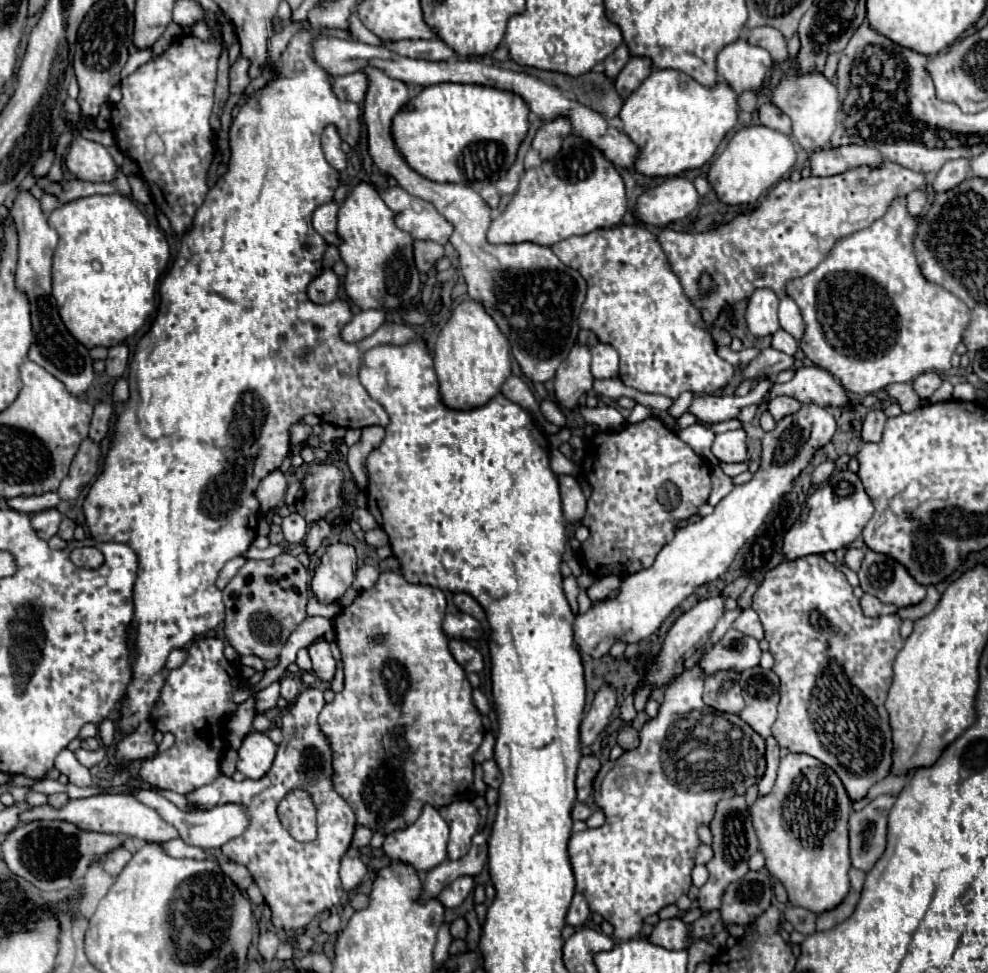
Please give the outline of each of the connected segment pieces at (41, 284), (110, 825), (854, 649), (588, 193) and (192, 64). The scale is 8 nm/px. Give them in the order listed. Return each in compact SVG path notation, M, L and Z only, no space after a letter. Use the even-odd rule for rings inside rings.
M18 189L18 195L14 199L14 205L12 205L10 213L14 217L18 237L20 237L20 257L18 257L18 269L16 269L16 285L18 285L18 289L22 289L28 295L30 307L32 307L34 343L30 345L28 357L30 357L30 361L38 363L48 373L52 373L56 379L60 379L72 395L82 395L94 379L92 357L88 355L88 349L82 343L78 343L70 335L70 331L64 327L64 323L58 315L56 299L52 297L50 269L52 269L52 255L54 255L56 243L58 243L58 233L48 227L48 219L40 209L40 199L36 199L26 189Z
M94 795L84 799L68 799L64 807L54 809L52 805L40 805L30 807L28 811L22 811L18 817L22 823L38 821L38 819L58 819L74 823L76 827L82 827L82 831L98 831L98 833L112 833L112 835L130 835L142 841L170 841L178 837L178 831L174 831L172 825L168 825L156 809L136 801L130 795Z
M804 555L778 563L756 589L752 609L760 615L774 657L772 671L780 677L780 705L772 735L780 747L812 755L826 763L842 779L850 801L864 799L868 789L888 777L892 769L894 743L884 701L892 685L892 663L904 647L904 639L900 637L902 619L898 615L866 617L846 575L834 563L828 563L824 555Z
M570 133L562 149L556 155L554 161L542 161L540 167L528 169L522 179L516 195L512 201L506 205L506 209L492 221L488 229L488 241L490 243L522 243L522 241L532 241L538 245L552 247L554 243L572 237L572 235L586 235L594 229L602 227L614 227L622 221L626 213L626 191L624 191L624 181L618 173L618 169L602 155L598 147L588 143L586 139Z
M194 35L178 37L162 55L152 57L134 73L122 79L122 99L112 107L112 131L118 135L120 147L128 151L140 165L154 203L170 219L172 229L182 235L190 229L196 209L208 193L206 173L215 157L210 115L214 107L216 63L222 45L218 41L204 43ZM156 133L162 143L162 153L150 153L146 147L148 135Z

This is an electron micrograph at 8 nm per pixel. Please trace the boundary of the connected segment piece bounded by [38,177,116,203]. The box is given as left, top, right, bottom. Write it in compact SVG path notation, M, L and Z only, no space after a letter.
M42 177L38 185L42 185L46 193L56 195L62 203L68 203L68 201L74 201L86 195L94 195L94 193L114 193L116 191L114 183L88 183L80 179L70 179L66 183L52 183L46 177Z

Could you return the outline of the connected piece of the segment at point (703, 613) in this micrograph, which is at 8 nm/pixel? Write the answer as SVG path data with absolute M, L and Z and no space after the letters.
M724 595L708 597L708 599L698 601L690 611L686 611L684 615L680 615L680 617L676 619L676 623L672 625L672 629L668 631L668 635L666 635L666 639L664 639L664 645L662 645L662 651L658 653L656 665L654 665L652 671L644 677L646 685L636 691L634 706L637 712L644 710L646 699L650 697L650 693L652 693L656 687L666 685L670 677L676 677L676 675L682 673L684 661L692 659L694 653L696 653L696 657L698 657L698 655L704 651L704 647L706 647L706 643L708 643L708 639L710 639L710 635L712 635L712 631L714 631L714 627L716 627L716 623L718 623L718 619L720 619L722 613L724 613L724 603L726 603L726 597L724 597Z

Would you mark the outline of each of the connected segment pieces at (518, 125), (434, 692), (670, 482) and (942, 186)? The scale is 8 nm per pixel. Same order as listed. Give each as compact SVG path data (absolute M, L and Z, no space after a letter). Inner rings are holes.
M438 83L422 89L392 121L396 147L414 171L438 183L462 183L482 191L516 161L530 121L528 103L512 93L472 83Z
M382 571L376 585L372 589L360 591L358 599L354 599L352 605L340 609L340 613L332 619L334 621L334 633L336 633L336 645L342 653L344 661L344 689L336 693L332 703L326 703L326 707L320 713L320 727L322 733L330 739L332 751L334 751L334 789L336 793L352 807L356 813L358 825L366 825L372 831L380 831L384 835L396 831L396 829L406 829L410 823L414 823L426 803L434 805L436 809L450 805L452 801L458 799L470 799L474 797L474 785L472 785L472 755L478 751L482 739L484 739L484 727L478 709L472 703L472 685L466 679L464 669L456 663L448 649L448 635L442 629L442 619L446 611L446 597L440 589L430 587L430 585L414 585L408 583L400 573L396 571ZM376 639L382 639L376 643Z
M648 417L640 423L628 423L620 431L598 433L586 451L582 469L592 487L588 499L588 509L582 525L590 529L590 537L582 543L580 561L596 577L618 575L626 577L634 571L646 569L654 563L658 551L670 543L676 533L676 523L696 515L698 507L706 503L710 495L710 467L696 455L672 429L668 429L660 419Z
M954 159L954 161L948 161L934 177L932 181L932 189L936 193L940 191L948 191L952 187L956 187L958 183L962 183L970 173L970 161L968 159Z

